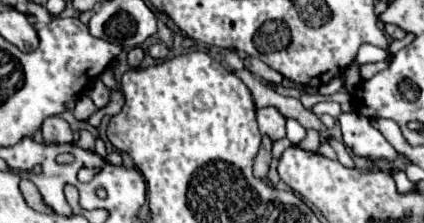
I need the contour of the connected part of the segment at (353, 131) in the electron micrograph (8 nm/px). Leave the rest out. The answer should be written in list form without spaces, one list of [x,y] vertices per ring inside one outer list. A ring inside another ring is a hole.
[[[319,101],[313,105],[313,113],[317,117],[321,117],[321,113],[329,113],[331,117],[339,119],[343,141],[357,155],[367,159],[385,159],[389,163],[397,157],[397,151],[389,145],[381,131],[375,129],[361,113],[345,113],[337,101]]]

